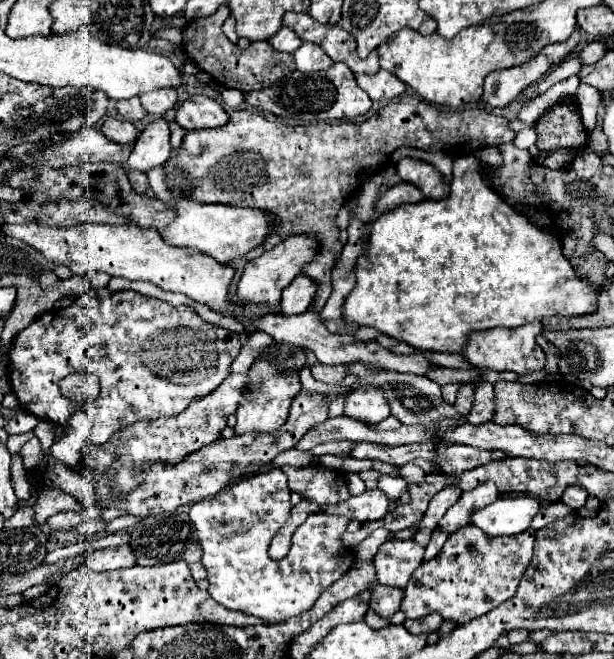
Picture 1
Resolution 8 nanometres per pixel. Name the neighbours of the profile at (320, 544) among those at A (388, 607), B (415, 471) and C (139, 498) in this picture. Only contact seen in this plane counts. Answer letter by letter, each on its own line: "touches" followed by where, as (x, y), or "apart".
A: apart
B: apart
C: touches (217, 492)

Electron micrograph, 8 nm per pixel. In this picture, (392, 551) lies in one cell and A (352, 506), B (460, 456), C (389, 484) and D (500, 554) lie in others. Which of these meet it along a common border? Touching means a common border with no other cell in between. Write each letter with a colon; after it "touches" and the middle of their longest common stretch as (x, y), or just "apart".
A: apart
B: apart
C: apart
D: touches (412, 573)

